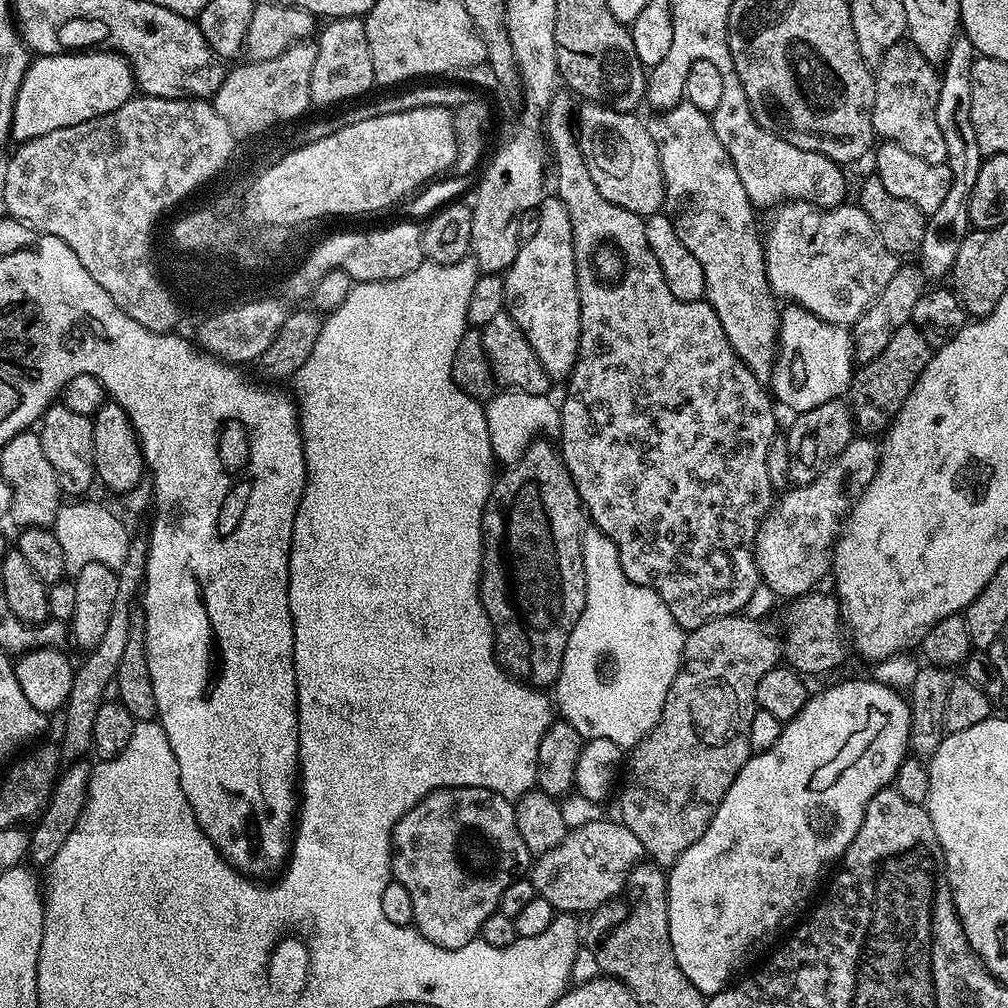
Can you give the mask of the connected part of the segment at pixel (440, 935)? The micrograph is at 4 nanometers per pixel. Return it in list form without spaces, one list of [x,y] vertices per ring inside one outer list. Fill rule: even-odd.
[[[440,788],[437,792],[431,792],[418,806],[414,806],[394,826],[392,831],[392,874],[402,886],[410,893],[410,902],[414,902],[414,918],[412,924],[420,935],[426,937],[443,948],[461,948],[470,941],[477,939],[482,930],[482,922],[490,918],[500,907],[502,890],[510,886],[510,882],[521,874],[527,873],[530,868],[530,853],[526,850],[526,842],[522,842],[522,834],[518,834],[518,822],[516,821],[516,805],[513,801],[502,798],[502,794],[494,794],[494,790],[485,788]]]

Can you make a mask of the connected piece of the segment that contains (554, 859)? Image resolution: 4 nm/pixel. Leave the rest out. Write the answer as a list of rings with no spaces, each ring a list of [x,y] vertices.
[[[601,818],[569,830],[546,854],[535,857],[530,879],[538,896],[546,898],[560,914],[591,914],[623,893],[624,883],[637,864],[645,859],[642,842],[630,834],[623,822]]]

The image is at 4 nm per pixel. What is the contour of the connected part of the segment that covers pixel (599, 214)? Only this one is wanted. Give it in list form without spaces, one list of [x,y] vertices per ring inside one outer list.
[[[557,91],[552,105],[546,109],[546,140],[550,145],[551,159],[552,156],[556,159],[554,192],[566,206],[566,214],[570,214],[576,289],[580,295],[580,345],[574,370],[566,381],[568,393],[564,396],[564,404],[559,405],[558,448],[563,455],[564,465],[570,470],[581,505],[586,509],[587,519],[598,530],[602,530],[610,542],[614,542],[626,578],[638,586],[655,588],[662,602],[666,602],[670,614],[674,614],[674,622],[678,622],[680,628],[691,630],[714,618],[743,613],[756,587],[761,587],[755,546],[760,524],[774,503],[774,489],[770,486],[770,478],[766,478],[766,454],[770,454],[770,442],[778,435],[776,412],[772,409],[774,400],[762,381],[754,378],[738,354],[734,354],[726,338],[726,330],[722,330],[722,322],[718,322],[718,314],[714,314],[712,307],[704,300],[682,302],[670,294],[670,286],[666,286],[666,278],[662,278],[662,266],[658,266],[658,258],[654,258],[646,242],[645,217],[630,210],[622,210],[622,206],[614,206],[614,202],[606,202],[606,198],[598,194],[598,186],[594,186],[594,178],[590,178],[590,170],[578,143],[578,128],[574,123],[574,104],[572,108],[571,99],[573,97],[567,91]]]

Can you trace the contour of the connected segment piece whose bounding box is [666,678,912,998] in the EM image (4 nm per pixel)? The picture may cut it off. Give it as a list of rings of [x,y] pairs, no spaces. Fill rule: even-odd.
[[[874,678],[868,680],[844,680],[841,684],[832,684],[824,688],[820,693],[809,695],[806,706],[798,710],[793,720],[784,724],[782,734],[774,746],[765,752],[757,752],[749,755],[748,761],[742,766],[738,778],[726,790],[714,818],[706,826],[702,838],[694,842],[676,863],[667,869],[668,877],[668,917],[670,918],[670,946],[674,946],[674,958],[678,958],[678,966],[682,968],[682,974],[701,992],[704,997],[718,994],[722,989],[733,983],[737,974],[743,973],[748,963],[755,958],[756,952],[760,952],[771,940],[781,939],[780,931],[787,924],[797,923],[796,915],[809,907],[808,899],[816,892],[820,879],[829,875],[828,867],[835,865],[844,855],[844,851],[854,842],[854,834],[864,821],[866,806],[870,806],[870,798],[878,794],[895,781],[898,774],[898,766],[909,755],[908,739],[910,738],[910,710],[907,699],[897,689],[880,684]]]

